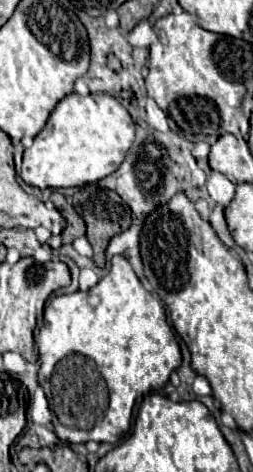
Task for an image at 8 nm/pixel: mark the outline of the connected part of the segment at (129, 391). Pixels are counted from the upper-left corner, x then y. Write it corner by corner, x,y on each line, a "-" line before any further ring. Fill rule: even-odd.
113,257
111,259
111,271
109,275
105,275
93,289
89,291
75,291
69,295
59,295
53,297
47,307
45,307
45,321
43,327
39,329
39,337
37,337
37,349
39,349
39,359
41,359
41,367
39,367
39,383
45,389
45,395
51,397
51,411
53,411
53,425
55,425
55,433
61,441
65,443
87,443
87,441
97,441
97,443
119,443
127,433
129,433
129,425
131,425
131,417
133,408
137,399
140,399
149,393
149,391
159,391
167,385
171,371
175,371
181,365
181,351
179,351
179,343
167,323
165,317
165,309
161,305
159,297
153,297
137,279
135,271
131,269
129,261
125,257

